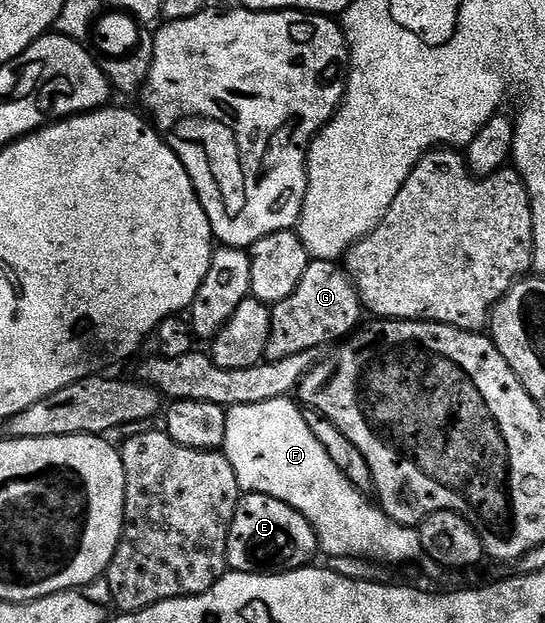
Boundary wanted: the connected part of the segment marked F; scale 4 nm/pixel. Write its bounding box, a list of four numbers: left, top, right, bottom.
[222,396,424,566]

